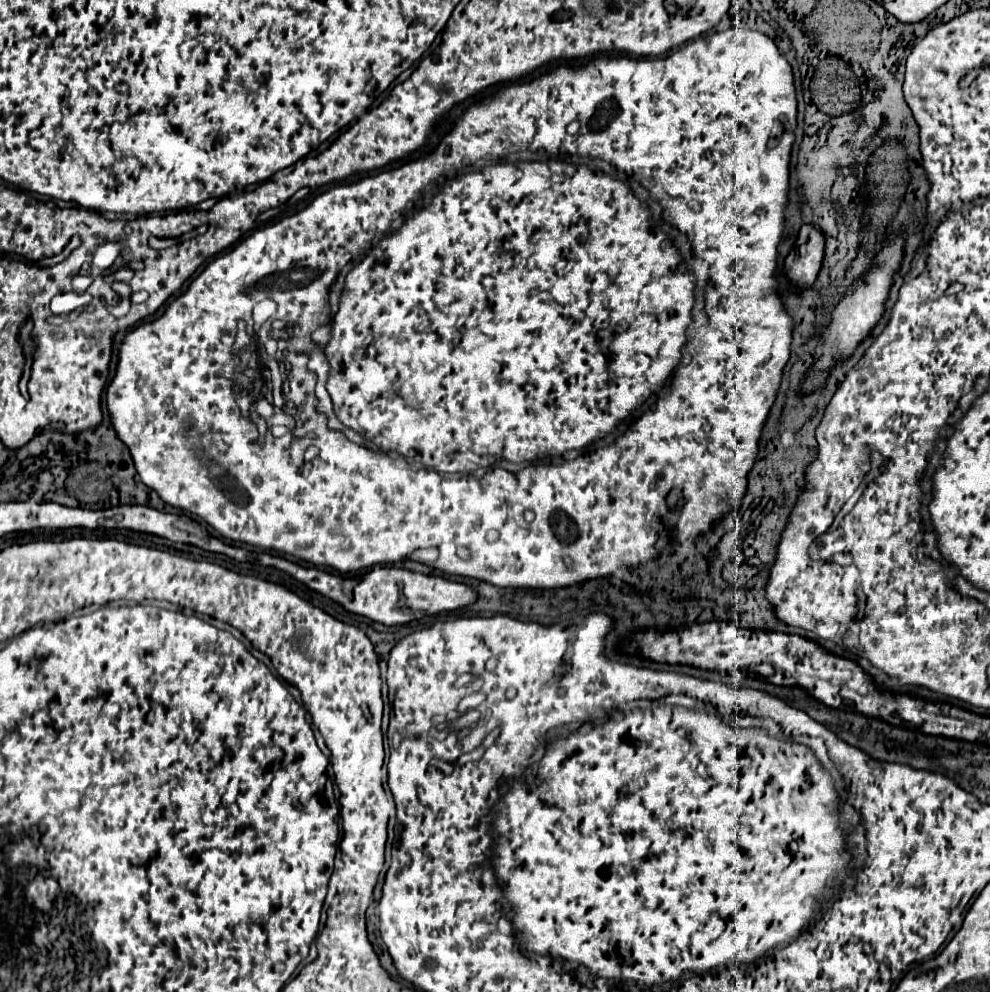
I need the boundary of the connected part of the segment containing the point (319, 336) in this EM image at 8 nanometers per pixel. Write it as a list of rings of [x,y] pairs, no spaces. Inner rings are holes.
[[[330,322],[325,326],[317,328],[311,335],[312,341],[321,345],[327,344],[331,338],[332,326],[333,323]]]

